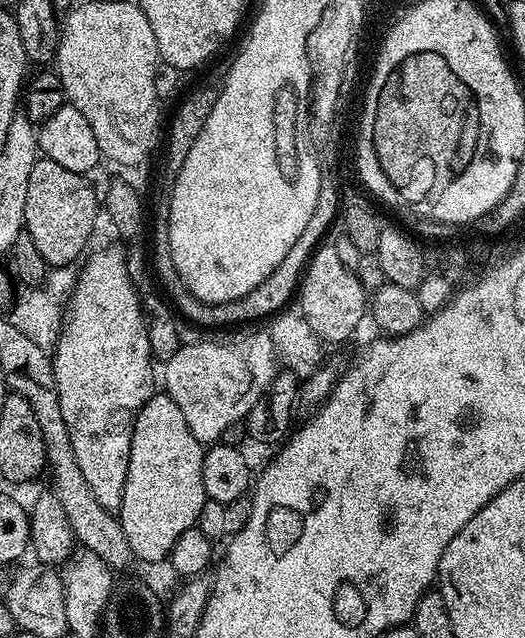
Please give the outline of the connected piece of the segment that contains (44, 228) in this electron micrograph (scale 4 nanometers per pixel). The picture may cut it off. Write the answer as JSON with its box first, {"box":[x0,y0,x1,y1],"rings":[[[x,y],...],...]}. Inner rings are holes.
{"box":[22,157,100,268],"rings":[[[40,157],[32,165],[32,173],[28,173],[28,197],[24,200],[22,218],[24,231],[32,237],[40,257],[51,268],[75,262],[74,258],[85,249],[94,231],[98,213],[100,217],[100,195],[88,180],[86,175],[72,173],[72,169],[64,169],[64,165],[56,165],[56,161],[45,157]]]}

